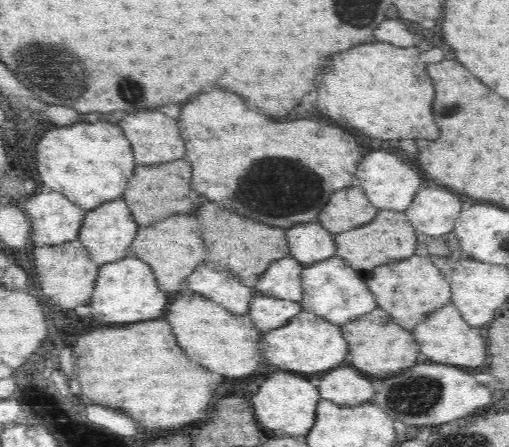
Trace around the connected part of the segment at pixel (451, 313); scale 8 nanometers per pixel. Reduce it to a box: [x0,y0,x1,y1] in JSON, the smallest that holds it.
[413,302,489,367]

